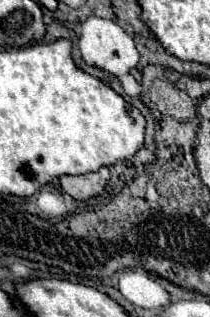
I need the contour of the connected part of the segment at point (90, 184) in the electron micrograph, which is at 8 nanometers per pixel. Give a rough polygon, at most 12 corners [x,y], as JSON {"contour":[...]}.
{"contour":[[109,170],[61,176],[61,188],[75,200],[103,192]]}

